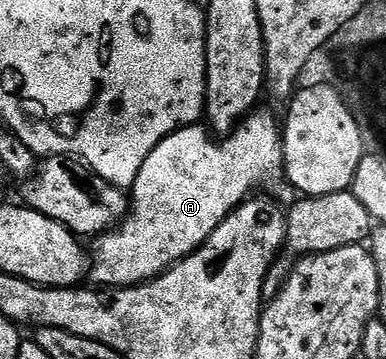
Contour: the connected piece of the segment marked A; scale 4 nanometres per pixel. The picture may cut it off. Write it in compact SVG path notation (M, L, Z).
M258 108L233 131L220 141L204 125L194 124L176 130L157 145L155 152L143 160L139 176L131 187L129 212L123 221L112 230L96 235L92 239L91 278L98 287L137 286L140 282L150 282L170 270L189 254L194 254L205 241L223 224L226 216L243 205L252 190L265 189L278 203L292 204L299 195L283 177L285 169L285 143L283 126L269 110Z

